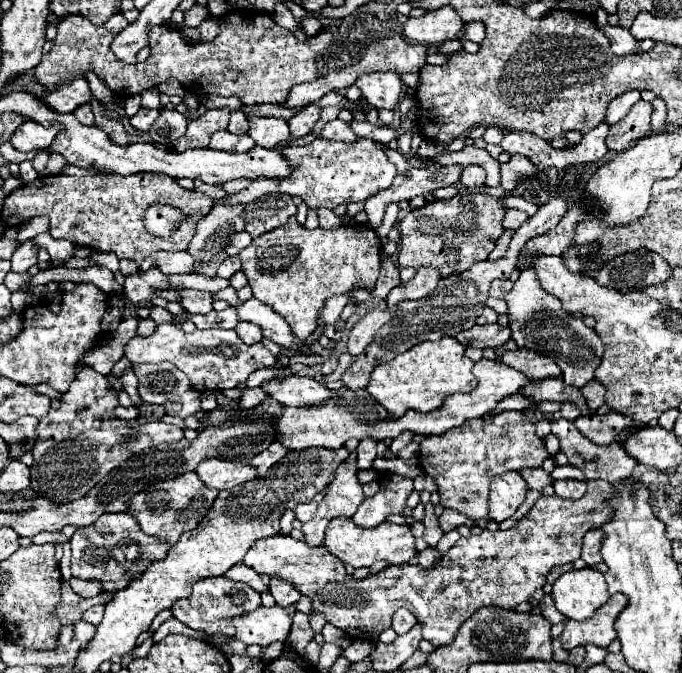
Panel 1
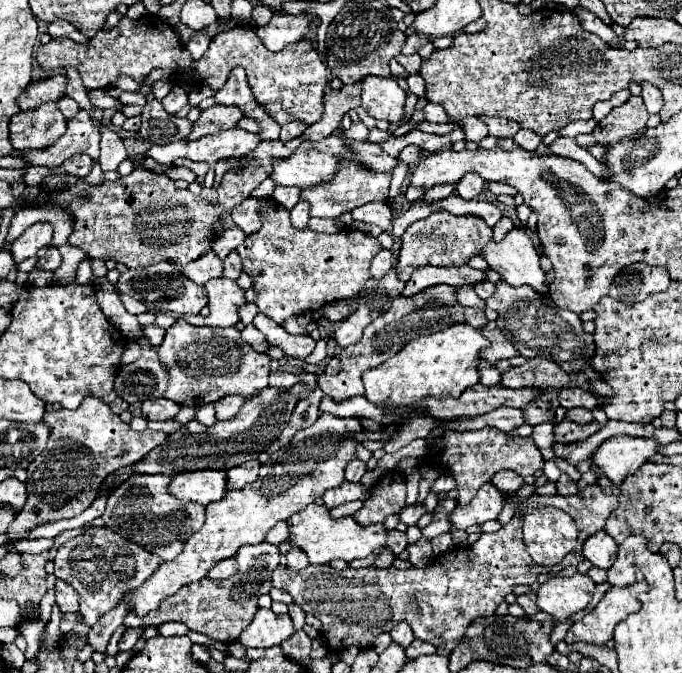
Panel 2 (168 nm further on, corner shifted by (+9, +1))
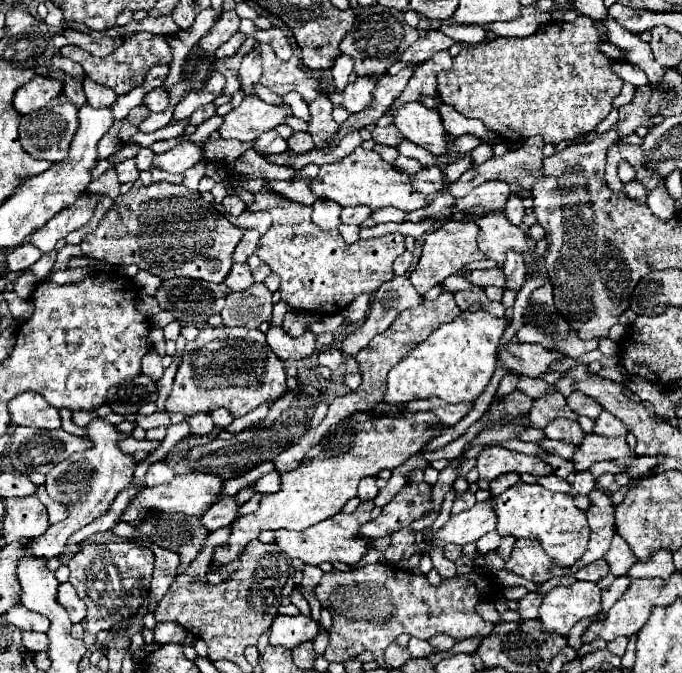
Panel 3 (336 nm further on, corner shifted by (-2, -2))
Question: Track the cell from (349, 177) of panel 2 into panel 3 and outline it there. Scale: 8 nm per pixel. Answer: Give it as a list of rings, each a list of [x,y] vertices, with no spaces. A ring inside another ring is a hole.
[[[354,205],[354,207],[344,207],[340,213],[340,221],[342,223],[350,223],[350,225],[362,225],[364,219],[368,219],[372,213],[370,207],[366,205]]]

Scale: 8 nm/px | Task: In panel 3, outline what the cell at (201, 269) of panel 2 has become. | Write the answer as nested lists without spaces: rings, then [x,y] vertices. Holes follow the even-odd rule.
[[[234,263],[228,277],[224,279],[224,285],[228,285],[232,291],[244,291],[254,283],[250,269],[246,263]]]

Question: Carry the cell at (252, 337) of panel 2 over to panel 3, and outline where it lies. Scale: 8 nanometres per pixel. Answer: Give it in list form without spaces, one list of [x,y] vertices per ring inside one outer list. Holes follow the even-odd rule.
[[[270,327],[266,333],[266,341],[270,349],[276,353],[276,357],[280,357],[282,361],[308,357],[314,353],[314,347],[316,347],[314,333],[304,333],[302,337],[294,339],[282,327]]]

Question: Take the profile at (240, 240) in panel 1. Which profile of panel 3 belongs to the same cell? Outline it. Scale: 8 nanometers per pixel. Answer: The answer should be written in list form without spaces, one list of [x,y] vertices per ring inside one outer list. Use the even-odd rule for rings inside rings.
[[[244,231],[244,237],[240,239],[240,243],[236,245],[236,249],[232,253],[234,263],[246,263],[246,259],[254,253],[254,249],[258,245],[258,239],[260,239],[260,235],[256,231]]]

